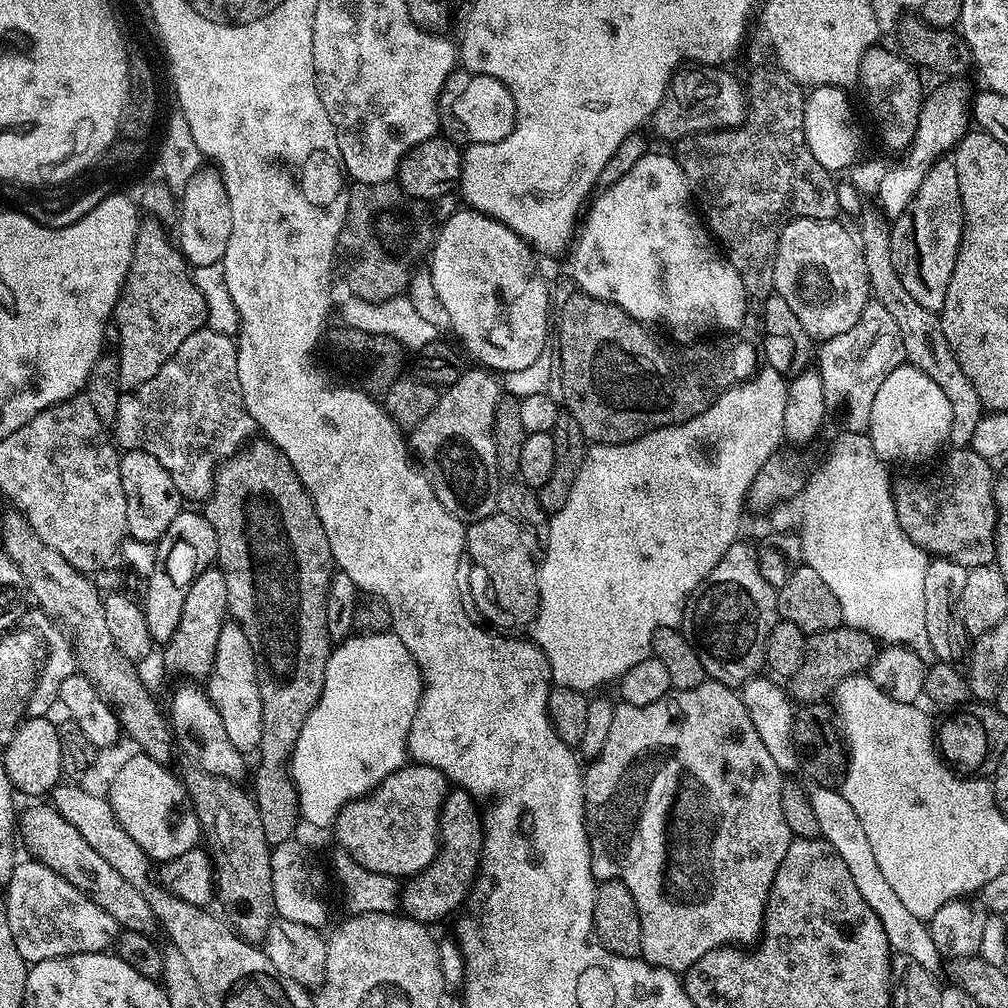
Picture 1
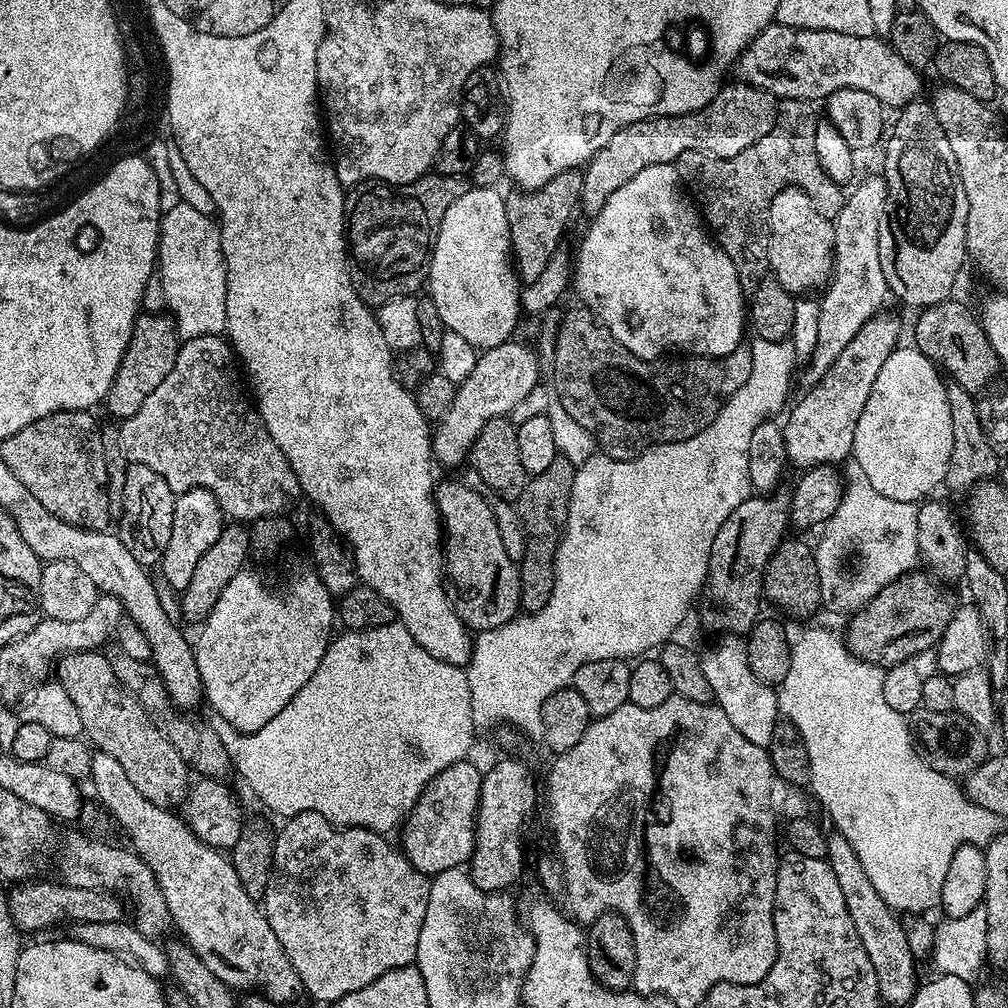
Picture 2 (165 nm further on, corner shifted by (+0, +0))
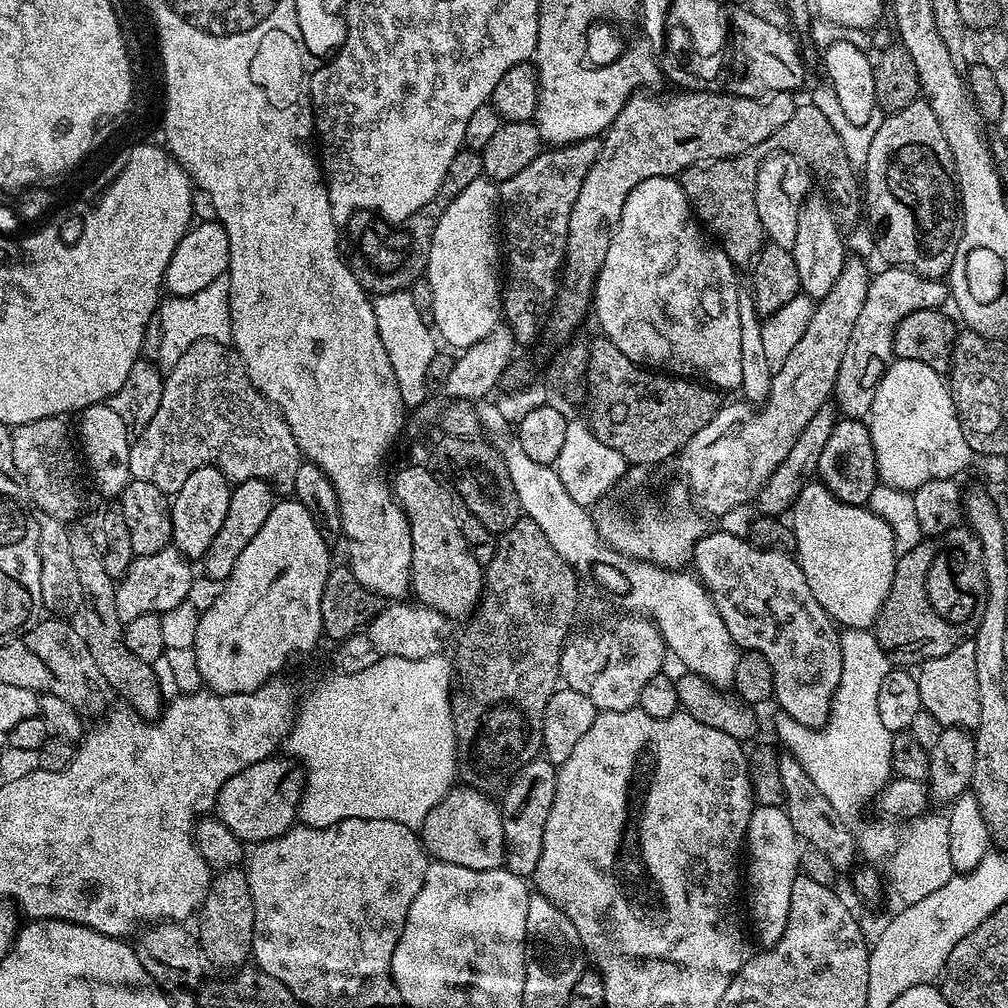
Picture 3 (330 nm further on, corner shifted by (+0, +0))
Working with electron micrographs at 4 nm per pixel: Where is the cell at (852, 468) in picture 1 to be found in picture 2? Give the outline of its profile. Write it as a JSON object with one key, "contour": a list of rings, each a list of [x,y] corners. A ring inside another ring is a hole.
{"contour":[[[849,459],[843,465],[842,475],[844,478],[844,493],[842,502],[838,510],[823,525],[822,533],[824,537],[820,540],[820,545],[815,545],[814,551],[818,570],[825,581],[832,580],[832,588],[836,591],[836,596],[840,600],[845,600],[849,604],[849,609],[855,610],[863,608],[865,604],[871,602],[876,595],[890,582],[902,578],[905,574],[913,571],[920,560],[920,551],[918,550],[918,507],[915,503],[896,502],[893,499],[886,498],[885,495],[878,494],[870,486],[870,481],[862,467],[858,466],[856,460]],[[851,552],[856,552],[856,569],[853,570],[852,576],[840,572],[840,567],[844,564],[844,559]]]}

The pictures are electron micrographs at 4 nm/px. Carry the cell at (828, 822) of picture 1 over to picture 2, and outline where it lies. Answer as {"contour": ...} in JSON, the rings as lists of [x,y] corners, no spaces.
{"contour":[[[724,638],[700,657],[702,674],[706,674],[706,682],[710,682],[712,699],[730,718],[730,722],[738,729],[742,738],[750,738],[758,746],[767,748],[774,734],[776,721],[781,719],[780,697],[777,689],[770,684],[763,684],[750,670],[748,650],[745,641],[740,638]]]}

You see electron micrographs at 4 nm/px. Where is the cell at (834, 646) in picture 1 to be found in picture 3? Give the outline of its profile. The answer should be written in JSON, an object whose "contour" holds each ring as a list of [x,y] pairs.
{"contour":[[[957,526],[951,532],[944,532],[941,536],[930,536],[920,541],[918,546],[914,546],[914,550],[903,553],[896,561],[896,569],[894,570],[894,578],[892,579],[892,589],[886,598],[882,610],[878,614],[874,625],[876,640],[882,646],[882,650],[889,653],[893,661],[896,660],[900,666],[919,666],[930,658],[942,658],[942,654],[950,654],[950,650],[954,650],[954,646],[958,646],[963,640],[967,640],[975,636],[978,630],[978,624],[982,622],[982,612],[986,610],[986,602],[988,601],[988,587],[986,586],[986,574],[984,573],[984,559],[982,558],[982,546],[978,542],[978,538],[972,533],[971,528],[967,526]]]}

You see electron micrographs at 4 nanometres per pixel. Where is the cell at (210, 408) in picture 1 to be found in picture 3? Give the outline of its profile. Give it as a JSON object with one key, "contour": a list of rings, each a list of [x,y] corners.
{"contour":[[[203,340],[194,346],[190,346],[190,350],[186,350],[186,354],[182,354],[182,358],[178,358],[178,362],[174,362],[174,366],[167,369],[164,376],[162,402],[158,402],[158,411],[155,412],[154,418],[150,418],[147,426],[131,441],[129,450],[129,474],[131,479],[151,482],[153,486],[158,486],[158,490],[162,490],[165,494],[175,494],[178,490],[182,490],[182,482],[186,482],[186,478],[190,478],[190,474],[194,474],[194,470],[209,466],[217,468],[233,485],[241,484],[247,480],[266,480],[272,485],[273,489],[280,491],[281,488],[284,491],[281,493],[288,494],[292,492],[294,478],[298,474],[298,466],[301,462],[302,453],[300,447],[294,442],[294,434],[290,434],[290,426],[286,422],[286,418],[257,390],[254,382],[250,382],[246,366],[242,362],[240,355],[237,354],[235,347],[219,344],[213,340]]]}

